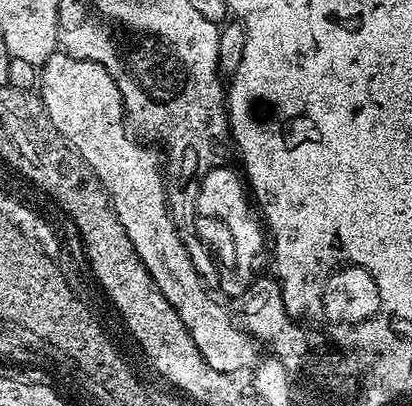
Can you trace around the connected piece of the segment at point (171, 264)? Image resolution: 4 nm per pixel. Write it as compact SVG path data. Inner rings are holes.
M57 49L39 68L38 94L54 129L66 137L82 161L94 169L98 181L102 181L114 213L126 229L126 237L134 244L134 253L138 253L142 265L146 265L154 285L158 285L166 301L174 305L178 317L182 317L182 325L186 325L190 337L194 337L194 345L198 345L198 353L206 357L206 365L231 376L247 367L248 370L255 368L257 340L237 320L236 324L231 313L204 288L206 281L198 273L168 208L161 156L132 140L122 93L110 73L93 59L70 57L64 50Z

